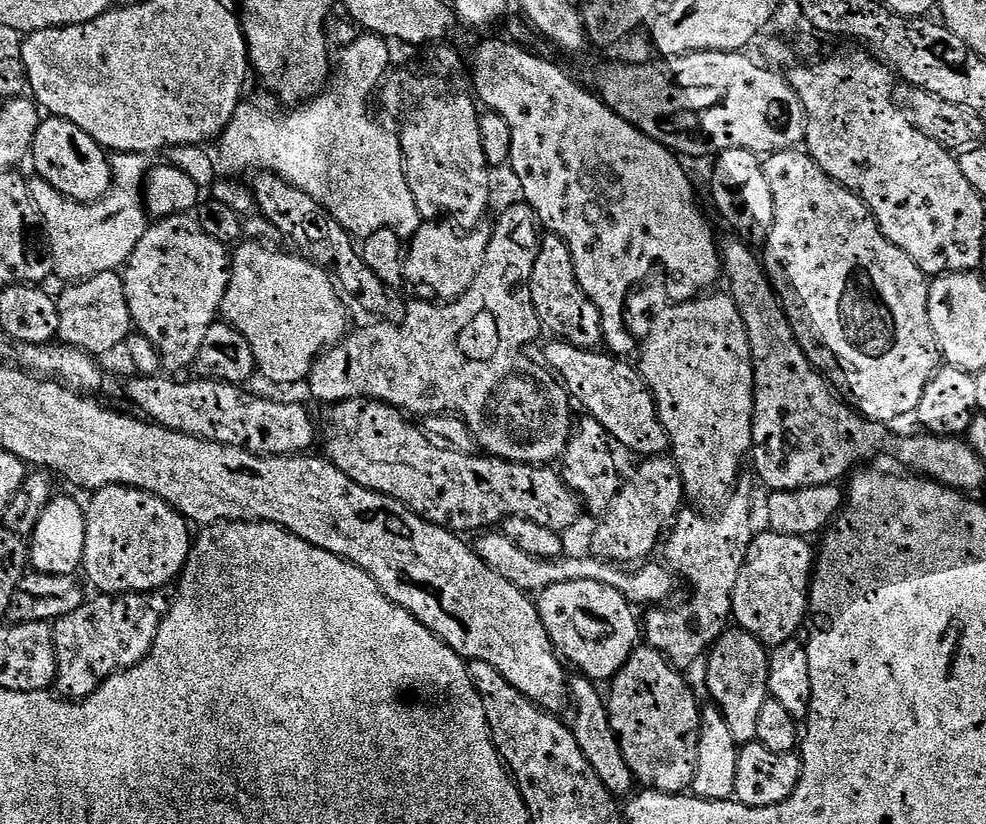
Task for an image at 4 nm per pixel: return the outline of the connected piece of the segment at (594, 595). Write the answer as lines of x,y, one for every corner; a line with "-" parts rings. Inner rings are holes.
596,581
554,583
539,593
538,607
552,647
569,665
576,667
577,673
601,682
611,676
619,677
625,671
624,663
635,650
636,639
641,639
642,628
638,616
636,620
632,613
633,605
616,588

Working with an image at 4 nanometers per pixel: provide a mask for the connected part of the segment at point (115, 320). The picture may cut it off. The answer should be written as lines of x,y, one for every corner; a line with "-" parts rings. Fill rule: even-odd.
119,271
103,272
87,280
73,283
58,296
60,315
59,339
69,346
87,349
93,357
101,358
116,348
113,340
124,342
133,331
132,310
124,292
124,280

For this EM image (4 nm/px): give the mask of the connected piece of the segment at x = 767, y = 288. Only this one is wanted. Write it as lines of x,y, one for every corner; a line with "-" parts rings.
735,239
721,243
722,272
726,280
728,276
731,298
742,314
750,338
755,362
756,420
765,420
780,439
780,445
772,452
773,458
780,461
776,468
765,470
764,480
769,489
778,492
843,481
859,460
868,460
891,446
889,425
865,420
849,408
817,372
788,324
761,257
757,253
755,256
743,239

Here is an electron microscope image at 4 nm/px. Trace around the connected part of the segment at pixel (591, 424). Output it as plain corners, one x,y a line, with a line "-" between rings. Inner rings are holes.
586,414
573,423
571,438
560,459
561,480
580,500
585,511
594,516
601,516
608,511
624,484
610,446
612,440
608,432
596,419

